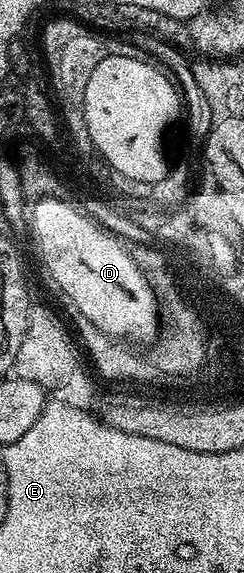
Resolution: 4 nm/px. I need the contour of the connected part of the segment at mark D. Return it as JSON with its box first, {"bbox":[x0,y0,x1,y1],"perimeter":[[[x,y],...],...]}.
{"bbox":[28,201,159,343],"perimeter":[[[46,201],[38,205],[36,215],[28,217],[28,229],[34,232],[34,241],[42,252],[42,265],[58,284],[59,291],[70,297],[69,304],[100,331],[133,343],[145,335],[146,329],[159,328],[157,300],[151,299],[150,289],[138,277],[138,269],[130,265],[130,257],[110,237],[98,233],[95,225],[86,225],[74,209],[58,205],[58,201]]]}

